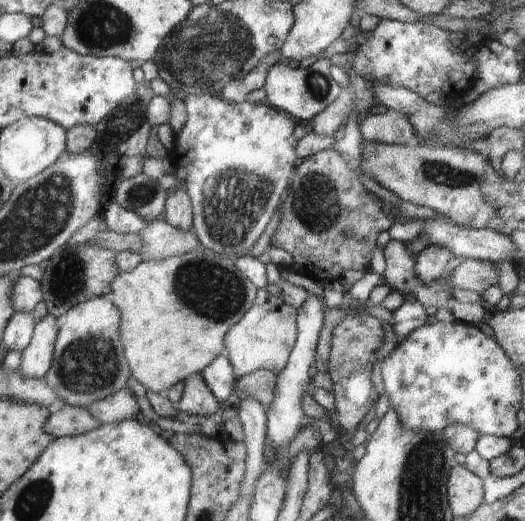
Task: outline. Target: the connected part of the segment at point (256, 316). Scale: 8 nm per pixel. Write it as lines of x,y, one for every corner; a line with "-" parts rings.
265,288
258,290
251,309
227,330
223,340
224,354
233,366
236,379
259,369
270,370
277,376
286,368
298,334
297,314
297,309
282,302
281,298
272,296

